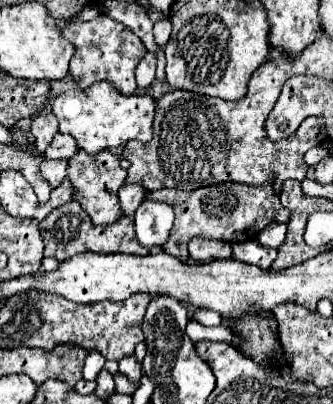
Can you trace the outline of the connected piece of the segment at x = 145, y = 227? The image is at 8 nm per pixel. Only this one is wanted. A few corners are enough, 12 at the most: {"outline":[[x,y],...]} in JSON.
{"outline":[[142,202],[134,214],[136,240],[162,248],[174,212],[162,202]]}

